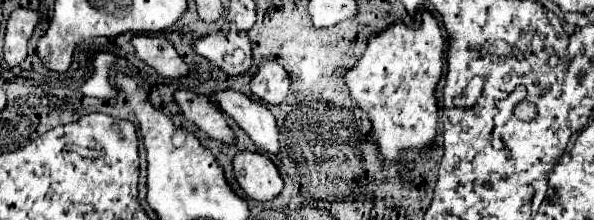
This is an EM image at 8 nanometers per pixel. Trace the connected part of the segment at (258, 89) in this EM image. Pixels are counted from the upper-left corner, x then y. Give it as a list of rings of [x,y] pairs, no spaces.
[[[264,60],[254,78],[250,80],[252,92],[264,104],[282,104],[282,100],[288,94],[288,86],[290,86],[288,72],[270,60]]]

